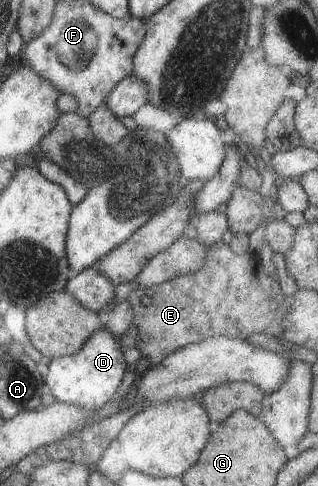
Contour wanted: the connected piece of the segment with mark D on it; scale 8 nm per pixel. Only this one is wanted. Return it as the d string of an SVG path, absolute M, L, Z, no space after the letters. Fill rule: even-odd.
M105 328L100 329L74 355L52 358L48 365L48 375L44 378L46 391L60 403L98 411L116 394L123 381L127 370L124 354L118 339Z

